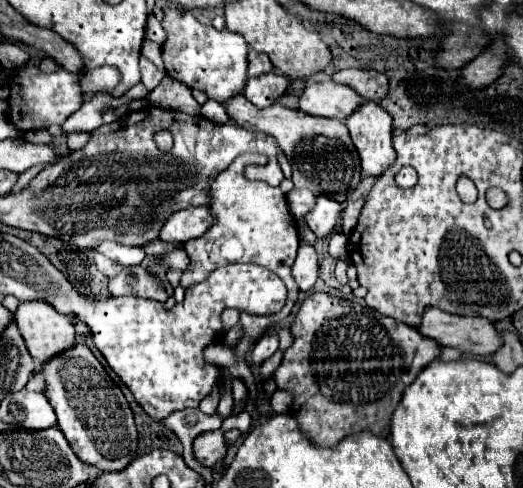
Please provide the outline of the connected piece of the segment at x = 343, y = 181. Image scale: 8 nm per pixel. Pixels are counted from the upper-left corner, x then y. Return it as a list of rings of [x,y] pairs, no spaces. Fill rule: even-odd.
[[[243,93],[233,97],[233,101],[225,101],[227,115],[239,127],[249,131],[263,131],[277,139],[281,151],[289,159],[293,167],[293,183],[295,187],[311,189],[317,195],[331,197],[339,203],[347,199],[347,195],[359,185],[361,181],[361,161],[351,143],[347,125],[339,119],[325,119],[325,117],[311,117],[307,113],[283,107],[279,103],[259,109],[251,101],[245,99]]]

